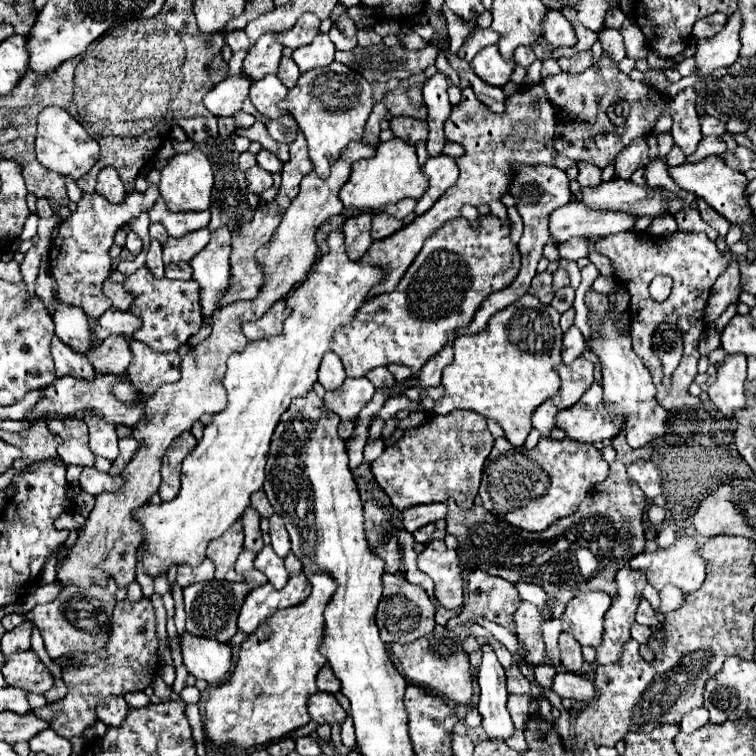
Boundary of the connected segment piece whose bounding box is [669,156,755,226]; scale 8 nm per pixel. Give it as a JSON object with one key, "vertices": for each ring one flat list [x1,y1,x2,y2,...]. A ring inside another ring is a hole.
{"vertices":[[707,156,701,162,695,164,681,164,675,168,669,168,671,178,675,180,675,184,679,184,681,190,693,192,697,198,703,198,711,208,715,208,721,216,725,216,731,224,755,224,755,216,753,210,747,202,747,178,743,172,733,170,729,166,725,166,717,156]]}

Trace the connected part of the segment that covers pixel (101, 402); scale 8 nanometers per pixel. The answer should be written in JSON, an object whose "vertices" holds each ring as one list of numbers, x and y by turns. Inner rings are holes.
{"vertices":[[63,376,63,378,55,378,45,390,41,400,33,406,33,410,29,410,27,418,29,420,49,420,49,418,57,418,57,416,75,416,77,412,85,412,85,410,95,410,103,416,105,422,111,422,115,426,125,424,125,426,135,426,145,412,145,396,141,396,141,400,137,404,123,404,119,400,115,400,115,396,111,394,111,386,115,382,115,378,119,376,97,376,95,380,87,382,87,380,75,380,73,376]]}

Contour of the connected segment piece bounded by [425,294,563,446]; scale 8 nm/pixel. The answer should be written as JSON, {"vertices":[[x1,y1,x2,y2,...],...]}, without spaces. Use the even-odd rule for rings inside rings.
{"vertices":[[527,294,519,298,515,304,507,306,505,310,497,312,491,316,487,328,479,334,469,334,469,336,457,336,453,342,455,350,455,360,451,366,443,370,443,388,445,394,443,398,429,410,425,412,435,412,435,414,449,414,453,410,475,410,483,414,485,418,495,420,503,432,505,438,515,444,523,446,527,440,527,434,531,432,531,416,537,410,539,404,543,404,547,398,555,396,559,392,559,376,553,370,555,364,561,362,561,328,559,328,559,318,561,314,547,304,541,304,535,296]]}

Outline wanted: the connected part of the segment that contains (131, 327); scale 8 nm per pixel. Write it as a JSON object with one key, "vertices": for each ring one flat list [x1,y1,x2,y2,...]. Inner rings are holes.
{"vertices":[[111,308,97,320,93,334,97,340,105,340,111,334,131,336,139,328,141,328,141,320,137,316,133,316,131,312,121,312]]}

